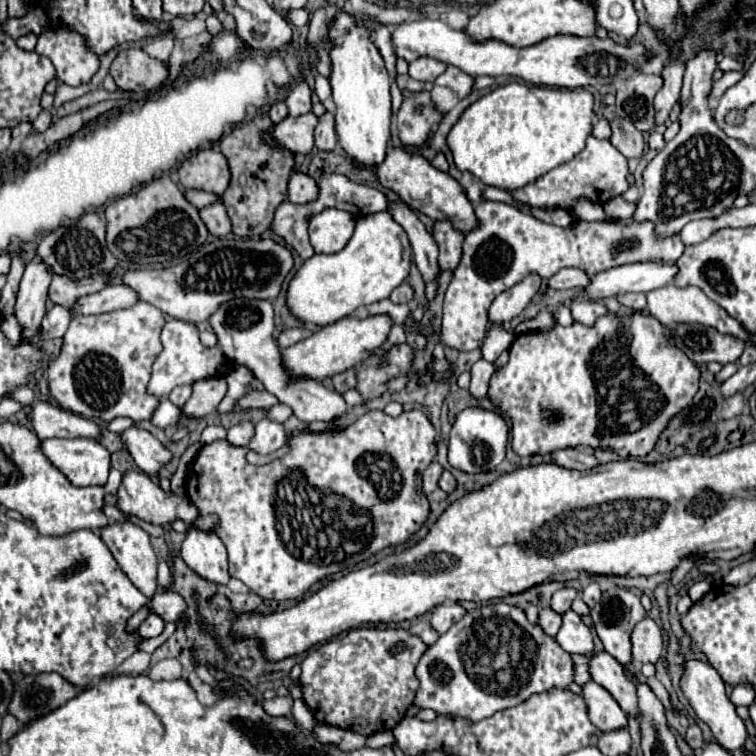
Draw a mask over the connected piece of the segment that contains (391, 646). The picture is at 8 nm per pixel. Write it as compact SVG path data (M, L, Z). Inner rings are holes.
M351 629L345 637L323 643L305 657L299 679L303 701L317 723L347 729L363 737L377 731L391 731L413 703L419 685L413 671L425 649L427 645L405 629ZM347 643L355 645L355 655L351 661L341 663L337 653Z

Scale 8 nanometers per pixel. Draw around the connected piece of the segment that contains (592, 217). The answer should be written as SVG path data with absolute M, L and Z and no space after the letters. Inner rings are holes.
M579 199L573 207L573 215L581 221L607 221L607 213L599 203L591 203L587 199Z

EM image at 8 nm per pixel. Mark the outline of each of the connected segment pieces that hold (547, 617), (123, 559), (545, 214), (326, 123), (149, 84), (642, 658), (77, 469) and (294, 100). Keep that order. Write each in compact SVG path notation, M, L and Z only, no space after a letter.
M545 607L545 609L541 609L541 613L539 613L539 625L541 625L541 629L549 635L549 637L555 637L557 633L559 633L559 627L561 627L561 615L557 615L555 611L551 611L549 607Z
M117 521L117 523L109 523L101 529L101 539L113 553L113 557L119 563L119 567L123 569L123 573L131 579L131 583L145 597L153 597L155 587L157 587L157 555L149 543L149 535L131 521Z
M531 209L531 213L533 213L535 217L539 217L541 221L553 223L553 225L557 225L557 227L569 227L571 223L577 221L569 211L563 211L563 209L555 209L555 211L547 211L547 209Z
M327 111L319 117L317 129L315 129L315 147L323 151L333 151L337 145L337 133L335 133L335 119Z
M125 49L115 57L111 77L123 91L153 91L169 77L169 67L165 61L149 57L143 49Z
M651 617L639 621L631 631L631 653L635 663L657 663L661 657L661 629Z
M45 439L43 453L75 487L107 483L111 451L93 439Z
M299 81L291 89L291 93L287 95L285 103L287 103L291 117L299 117L299 115L309 113L311 111L311 89L309 89L309 85L305 81Z

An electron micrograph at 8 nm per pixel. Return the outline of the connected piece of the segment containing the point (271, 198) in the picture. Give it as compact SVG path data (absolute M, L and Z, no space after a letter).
M257 115L249 123L237 125L231 133L219 139L221 153L231 169L231 183L221 195L227 215L231 219L231 231L237 237L261 237L271 225L273 213L287 197L287 181L293 169L293 153L285 149L271 149L261 141L261 133L269 131L273 121L267 115Z

